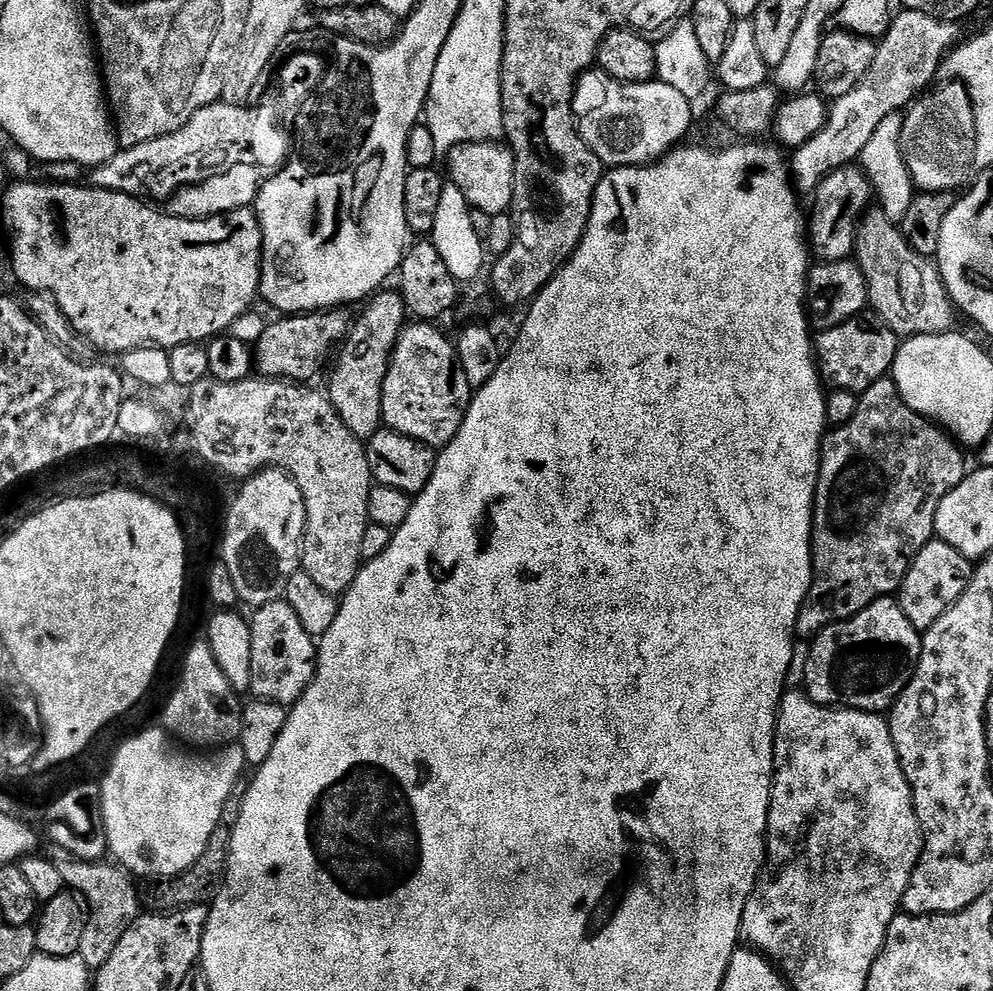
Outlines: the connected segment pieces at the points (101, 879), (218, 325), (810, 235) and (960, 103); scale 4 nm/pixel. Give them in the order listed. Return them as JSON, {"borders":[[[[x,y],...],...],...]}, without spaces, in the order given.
{"borders":[[[[64,858],[59,861],[62,878],[71,891],[79,894],[86,905],[86,919],[82,930],[82,946],[78,955],[90,970],[106,966],[118,938],[126,934],[128,927],[141,915],[140,900],[136,897],[133,877],[115,863],[94,860]]],[[[29,178],[12,185],[4,192],[4,228],[12,243],[12,272],[25,284],[32,294],[47,294],[55,300],[77,337],[85,336],[100,352],[123,354],[135,348],[155,346],[173,348],[183,344],[207,342],[213,336],[227,333],[232,323],[249,311],[258,300],[260,291],[260,263],[264,261],[264,235],[260,229],[260,219],[248,206],[236,206],[225,211],[222,216],[206,216],[203,220],[187,220],[169,216],[167,212],[145,202],[143,199],[127,196],[121,192],[111,192],[80,184],[35,184]]],[[[855,163],[834,170],[819,184],[814,193],[816,201],[806,220],[806,239],[811,255],[817,261],[847,260],[856,250],[856,232],[860,219],[870,207],[873,199],[872,184],[864,169]]],[[[959,82],[940,83],[907,109],[902,126],[902,154],[921,193],[955,193],[973,179],[976,168],[976,119],[968,87]]]]}

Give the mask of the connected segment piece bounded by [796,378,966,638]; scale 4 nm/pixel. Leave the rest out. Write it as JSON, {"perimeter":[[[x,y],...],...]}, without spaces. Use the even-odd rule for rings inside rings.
{"perimeter":[[[891,378],[874,382],[865,392],[859,393],[854,418],[850,418],[850,422],[833,427],[820,442],[820,473],[816,479],[816,502],[812,506],[812,585],[808,587],[806,598],[798,610],[797,637],[815,638],[831,624],[857,616],[866,605],[873,604],[875,600],[899,593],[906,578],[906,570],[910,570],[922,546],[926,546],[934,539],[936,515],[942,498],[946,498],[950,490],[954,490],[964,481],[966,467],[964,468],[963,454],[965,455],[961,445],[949,433],[924,416],[919,416],[914,410],[910,410],[910,406],[906,406],[906,402],[898,394],[896,383]]]}

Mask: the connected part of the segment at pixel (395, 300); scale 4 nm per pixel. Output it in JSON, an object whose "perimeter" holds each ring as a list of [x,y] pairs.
{"perimeter":[[[388,291],[375,293],[363,305],[364,313],[355,317],[348,330],[348,337],[342,341],[342,347],[335,357],[336,365],[332,368],[332,377],[326,387],[328,401],[334,406],[338,418],[342,418],[344,425],[362,442],[381,431],[382,382],[386,382],[386,370],[392,361],[392,351],[410,316],[399,291]]]}

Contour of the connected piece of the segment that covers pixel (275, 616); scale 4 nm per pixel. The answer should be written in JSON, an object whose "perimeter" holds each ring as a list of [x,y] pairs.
{"perimeter":[[[281,598],[263,604],[251,613],[254,666],[252,667],[251,695],[257,700],[291,706],[302,698],[316,673],[317,641],[298,622],[298,614]]]}

